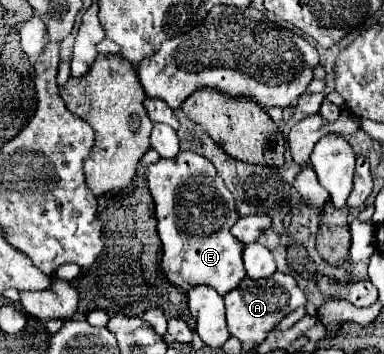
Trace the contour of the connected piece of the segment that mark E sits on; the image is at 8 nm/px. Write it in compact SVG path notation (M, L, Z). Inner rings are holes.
M180 152L174 158L160 158L158 162L148 164L146 180L148 180L148 188L150 188L150 194L156 204L158 236L162 240L162 250L164 250L162 270L164 270L166 278L182 288L190 288L196 284L214 286L220 296L234 290L246 276L246 270L242 264L244 244L238 242L230 234L230 228L238 220L236 210L234 210L234 198L232 198L230 190L224 186L222 178L216 174L216 168L212 166L212 162L194 152Z

